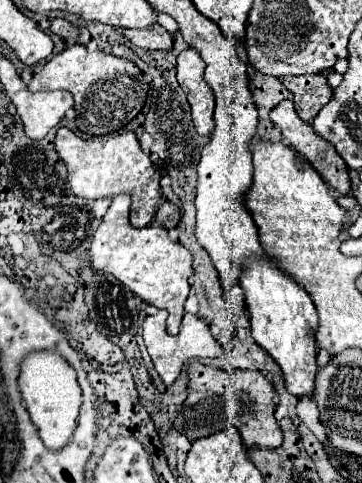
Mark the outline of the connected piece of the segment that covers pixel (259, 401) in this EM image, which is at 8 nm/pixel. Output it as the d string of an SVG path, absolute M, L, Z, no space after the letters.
M192 361L190 363L188 399L184 401L182 415L176 415L174 427L180 433L184 433L190 441L194 441L198 437L206 437L210 433L220 431L222 423L224 423L224 427L228 423L232 423L240 431L246 447L270 447L270 449L276 449L276 447L282 445L282 429L280 429L278 421L274 419L274 411L276 411L274 399L278 399L278 393L274 389L272 381L258 369L254 369L254 371L244 371L244 369L228 371L228 369L216 369L216 367L208 367L208 365L202 365L198 361Z

